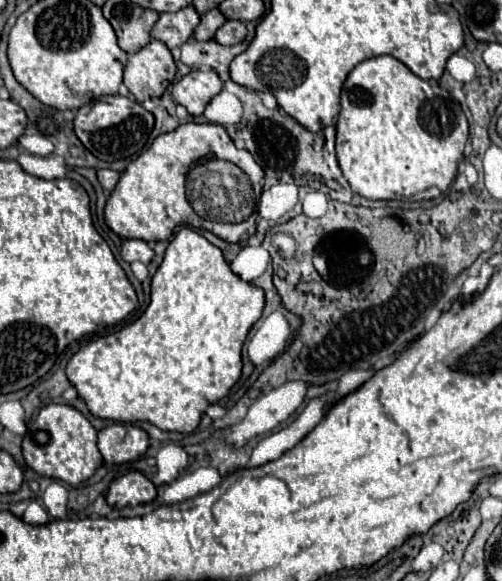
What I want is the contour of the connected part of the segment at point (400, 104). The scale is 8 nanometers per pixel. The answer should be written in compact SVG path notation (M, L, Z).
M381 55L367 59L347 75L341 91L341 113L336 121L336 155L343 177L365 199L421 201L442 195L457 175L467 133L467 117L459 101L447 91L433 91L429 81L419 79L395 57Z

